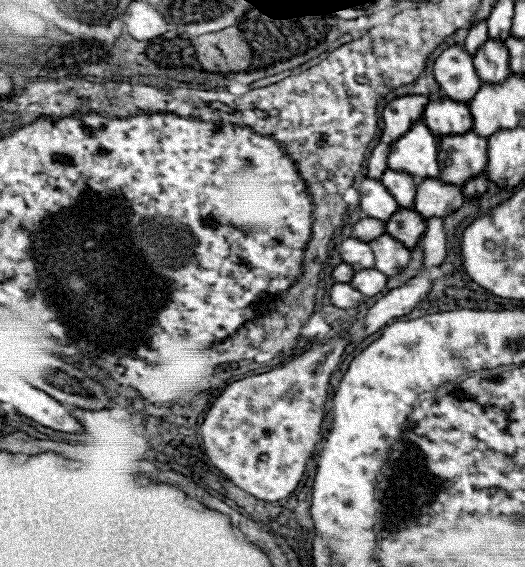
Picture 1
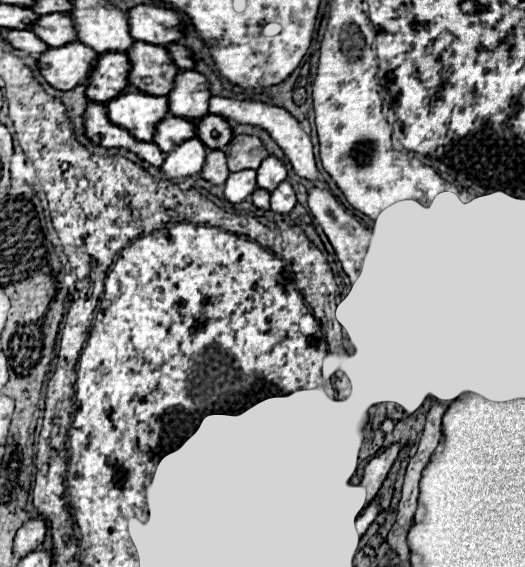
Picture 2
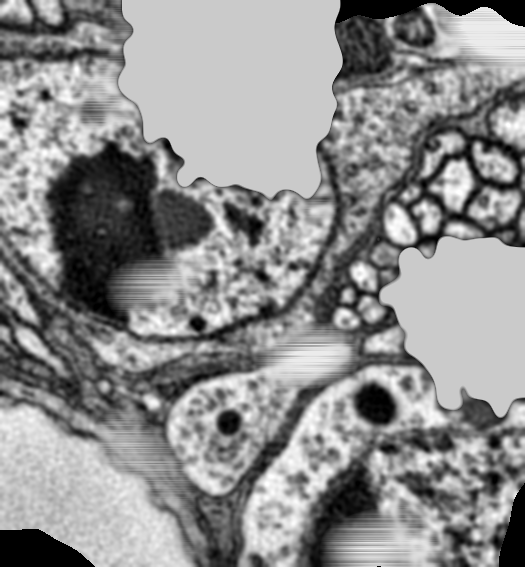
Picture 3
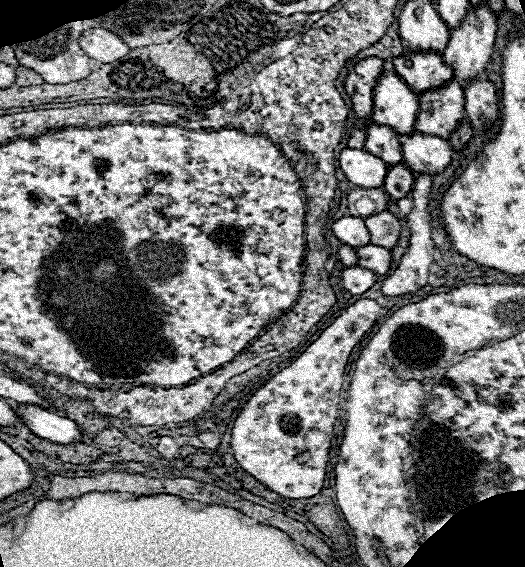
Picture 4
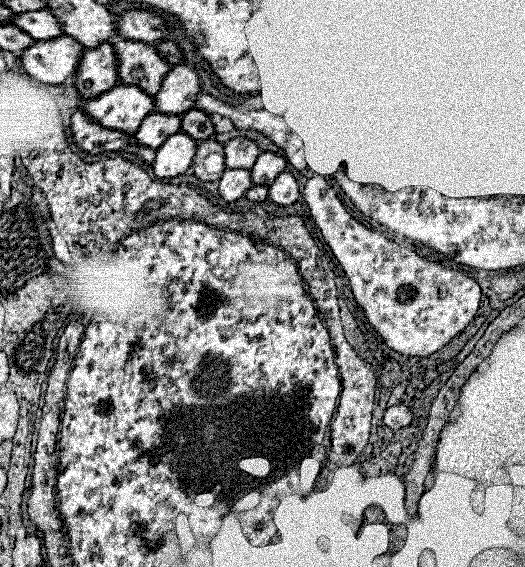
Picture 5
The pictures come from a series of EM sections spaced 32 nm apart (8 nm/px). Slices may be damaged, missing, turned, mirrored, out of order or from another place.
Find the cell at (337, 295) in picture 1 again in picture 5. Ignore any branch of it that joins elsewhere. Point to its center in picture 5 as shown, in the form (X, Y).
(285, 191)

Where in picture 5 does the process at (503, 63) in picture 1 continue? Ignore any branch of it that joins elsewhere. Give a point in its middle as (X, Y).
(40, 25)

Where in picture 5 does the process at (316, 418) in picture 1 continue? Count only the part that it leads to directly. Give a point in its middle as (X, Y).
(417, 307)

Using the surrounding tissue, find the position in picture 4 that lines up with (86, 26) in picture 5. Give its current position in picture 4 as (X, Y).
(464, 45)

